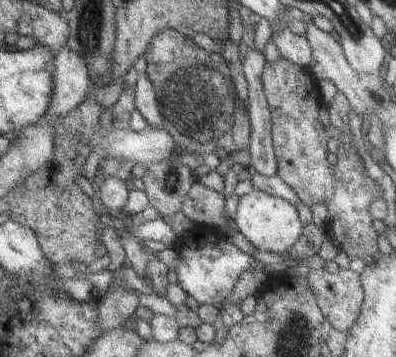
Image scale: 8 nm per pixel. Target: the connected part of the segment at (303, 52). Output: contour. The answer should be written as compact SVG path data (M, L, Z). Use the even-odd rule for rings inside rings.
M275 32L271 36L278 53L285 60L297 66L307 68L312 58L312 45L305 35L295 35L284 32Z

